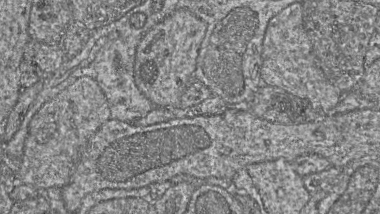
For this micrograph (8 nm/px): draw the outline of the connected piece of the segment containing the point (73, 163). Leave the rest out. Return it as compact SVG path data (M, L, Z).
M88 76L78 78L46 102L32 118L16 182L31 185L41 193L68 184L87 143L110 119L110 106L98 83Z

